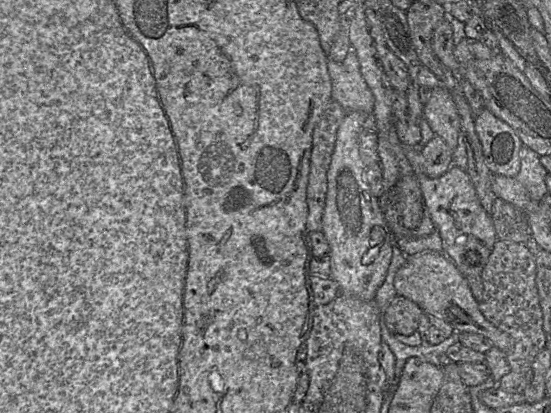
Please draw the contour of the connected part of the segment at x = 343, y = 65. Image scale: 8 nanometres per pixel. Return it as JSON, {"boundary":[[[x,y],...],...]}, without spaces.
{"boundary":[[[351,50],[340,63],[328,61],[328,74],[332,100],[340,103],[345,112],[357,111],[369,116],[369,127],[366,129],[375,129],[374,96],[361,75],[356,54]]]}

